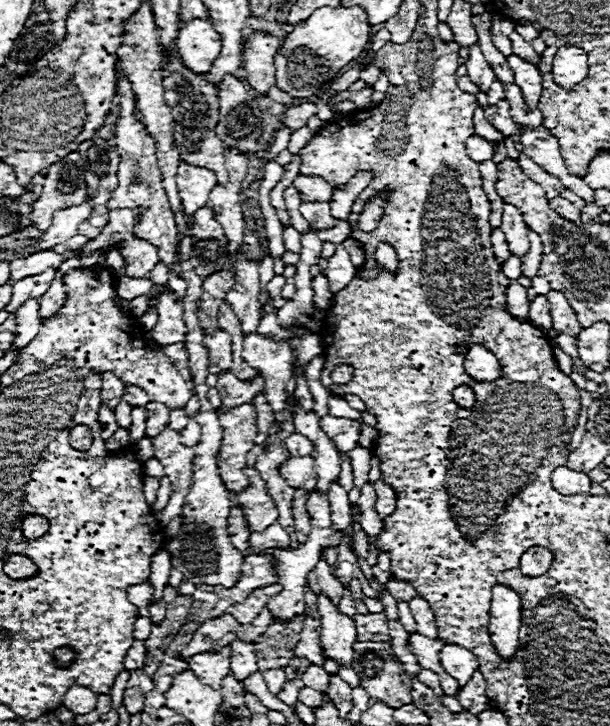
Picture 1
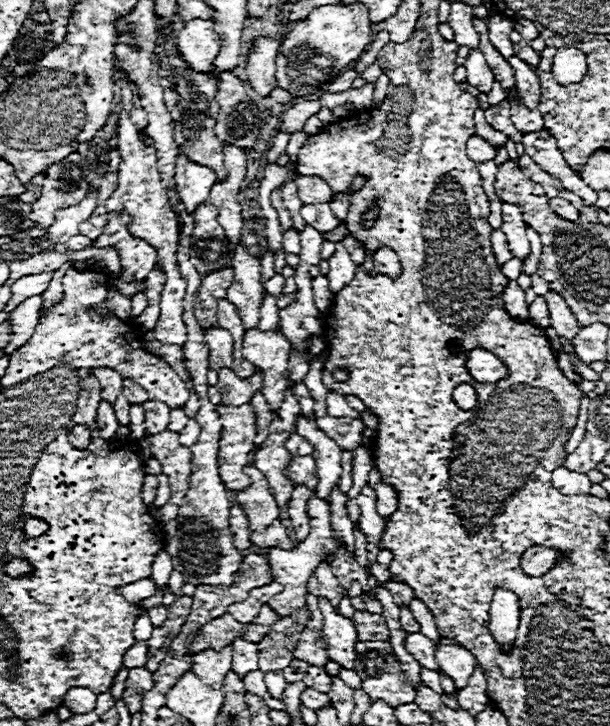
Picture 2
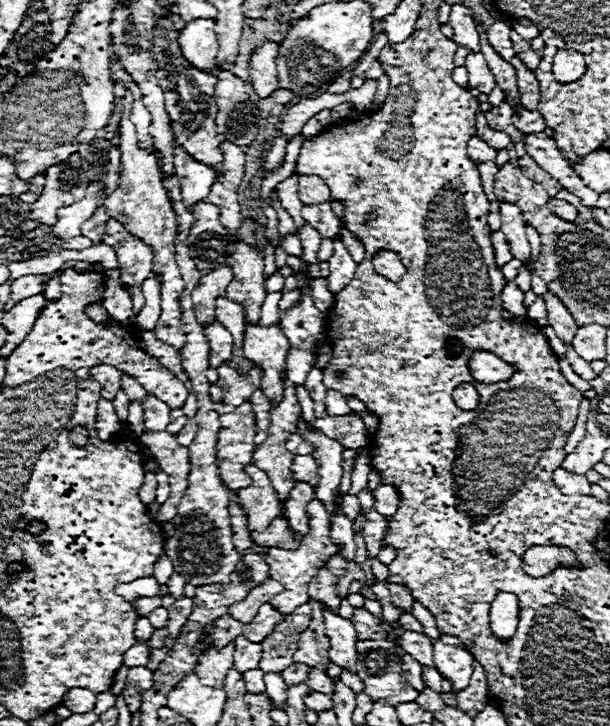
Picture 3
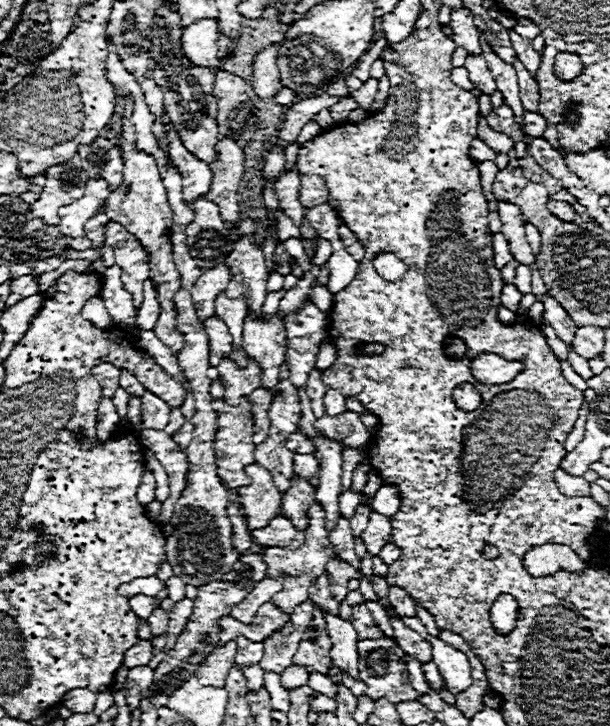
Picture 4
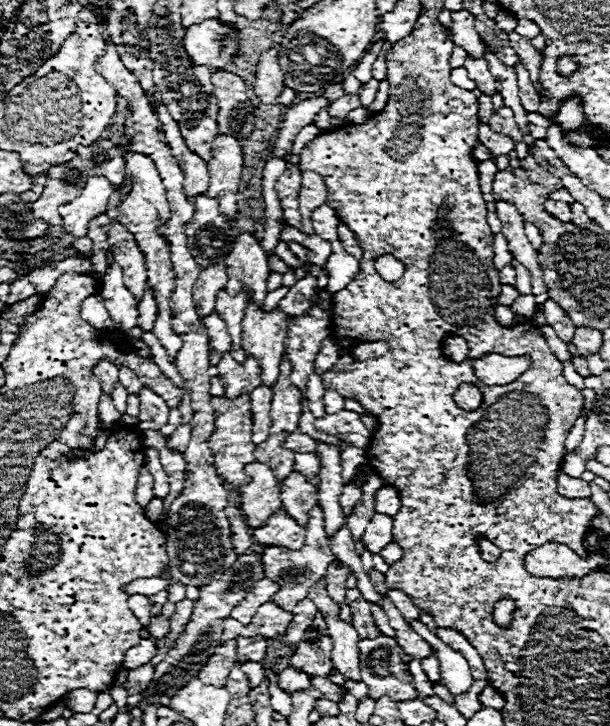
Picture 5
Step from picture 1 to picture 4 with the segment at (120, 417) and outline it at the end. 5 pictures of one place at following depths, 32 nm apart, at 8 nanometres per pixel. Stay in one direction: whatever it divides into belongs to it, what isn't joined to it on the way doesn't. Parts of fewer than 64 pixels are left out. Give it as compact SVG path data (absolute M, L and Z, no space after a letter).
M118 386L118 390L114 392L112 400L114 400L114 406L116 406L118 414L124 418L126 416L126 408L128 408L128 392L122 386Z

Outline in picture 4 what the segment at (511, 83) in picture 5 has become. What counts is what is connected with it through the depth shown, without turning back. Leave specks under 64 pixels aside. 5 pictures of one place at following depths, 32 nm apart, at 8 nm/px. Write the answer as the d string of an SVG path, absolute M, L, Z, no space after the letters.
M484 36L480 38L480 42L484 44L484 52L482 52L482 56L488 60L488 68L490 68L492 76L494 76L494 80L496 80L498 90L500 90L502 96L504 96L504 104L508 104L508 106L514 110L516 122L522 124L524 108L522 108L522 102L520 102L520 96L518 96L516 70L514 70L510 64L504 64L504 62L492 52L492 48L490 48L488 42L484 40Z

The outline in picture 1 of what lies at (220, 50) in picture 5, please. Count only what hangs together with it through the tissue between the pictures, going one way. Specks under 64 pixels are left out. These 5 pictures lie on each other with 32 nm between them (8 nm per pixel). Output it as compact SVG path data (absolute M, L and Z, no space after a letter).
M196 18L178 30L176 50L192 72L204 74L212 68L212 60L220 54L220 36L212 30L210 20Z

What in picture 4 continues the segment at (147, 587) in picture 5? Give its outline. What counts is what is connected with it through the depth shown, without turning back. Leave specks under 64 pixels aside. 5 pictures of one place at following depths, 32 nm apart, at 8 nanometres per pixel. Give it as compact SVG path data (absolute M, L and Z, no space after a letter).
M153 576L145 578L137 578L124 586L120 586L120 594L126 594L126 596L136 596L136 594L144 594L144 596L154 597L162 588L166 586L165 583L160 580L153 581Z

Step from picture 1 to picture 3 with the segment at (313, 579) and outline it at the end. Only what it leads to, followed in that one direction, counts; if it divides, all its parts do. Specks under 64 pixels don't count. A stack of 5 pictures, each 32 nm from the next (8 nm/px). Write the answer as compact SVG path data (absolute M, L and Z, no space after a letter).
M324 566L318 576L308 584L308 594L310 598L314 598L320 604L326 604L332 612L338 612L340 606L340 598L334 594L334 576L330 574L330 570Z

